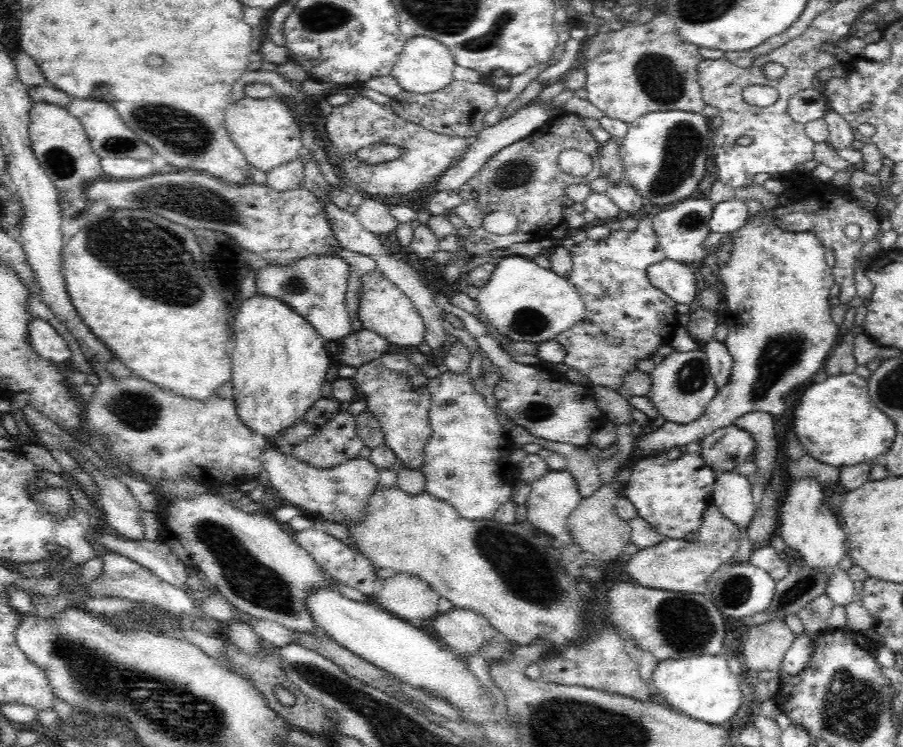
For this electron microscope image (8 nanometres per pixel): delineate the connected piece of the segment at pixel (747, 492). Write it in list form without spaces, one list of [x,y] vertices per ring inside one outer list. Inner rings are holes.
[[[733,471],[719,472],[714,482],[713,503],[739,527],[743,536],[746,536],[755,513],[753,492],[750,478]]]

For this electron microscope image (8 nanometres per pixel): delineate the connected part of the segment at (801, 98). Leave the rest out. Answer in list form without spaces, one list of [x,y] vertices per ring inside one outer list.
[[[815,86],[798,92],[788,104],[789,116],[804,125],[822,119],[826,110],[830,109],[821,88]]]

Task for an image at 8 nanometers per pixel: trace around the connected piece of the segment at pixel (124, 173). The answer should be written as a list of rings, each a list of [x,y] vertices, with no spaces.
[[[108,157],[101,159],[101,167],[104,176],[115,181],[142,179],[156,172],[150,159],[136,160],[133,158]]]

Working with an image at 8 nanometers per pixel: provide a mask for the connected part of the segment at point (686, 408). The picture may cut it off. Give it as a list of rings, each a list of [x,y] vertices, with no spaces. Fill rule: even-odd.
[[[704,350],[674,351],[658,363],[651,372],[651,388],[647,396],[666,421],[689,423],[696,420],[718,392],[708,367]]]

